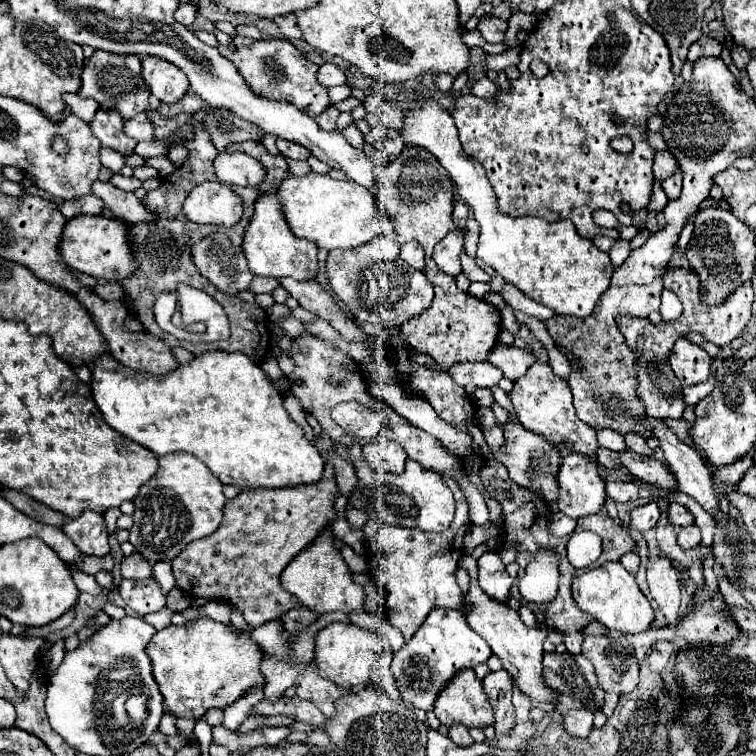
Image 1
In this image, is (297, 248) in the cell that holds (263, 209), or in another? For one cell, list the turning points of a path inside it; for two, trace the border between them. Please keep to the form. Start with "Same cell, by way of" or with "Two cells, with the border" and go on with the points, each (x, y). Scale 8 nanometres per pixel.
Same cell, by way of (275, 236)

